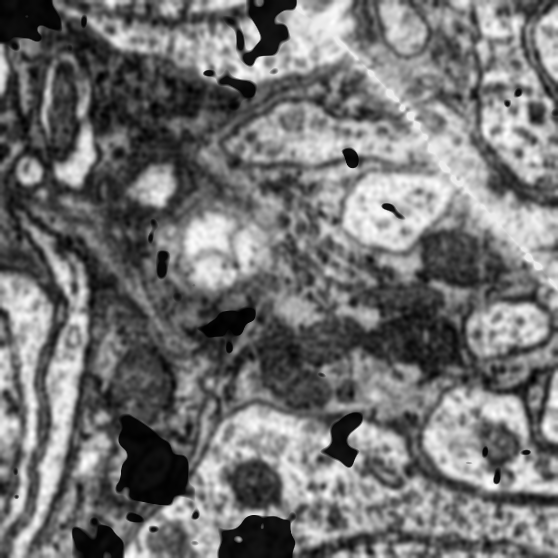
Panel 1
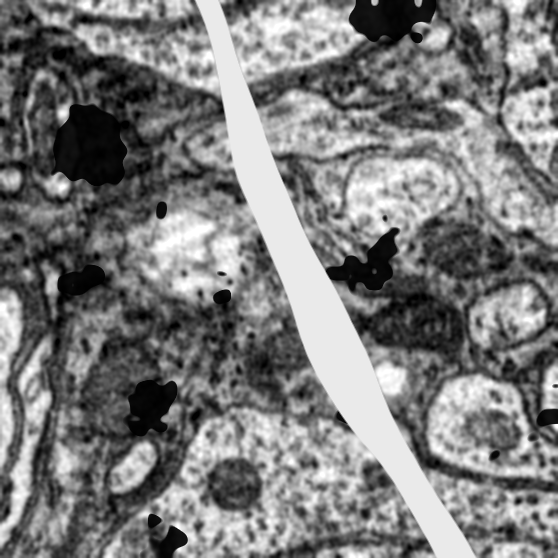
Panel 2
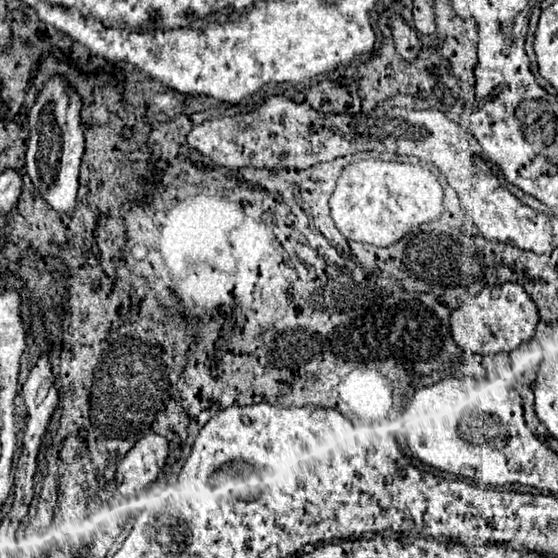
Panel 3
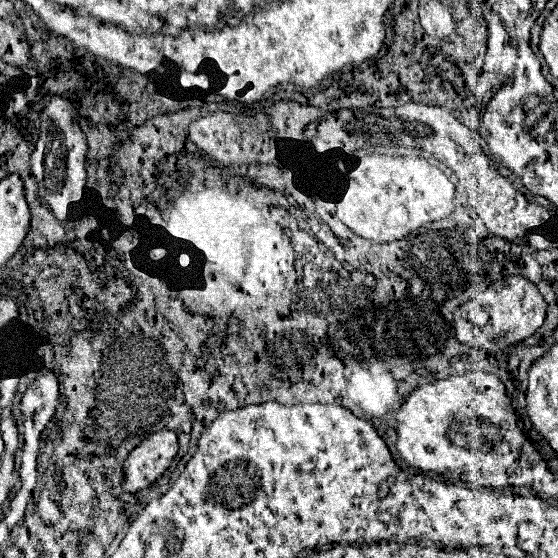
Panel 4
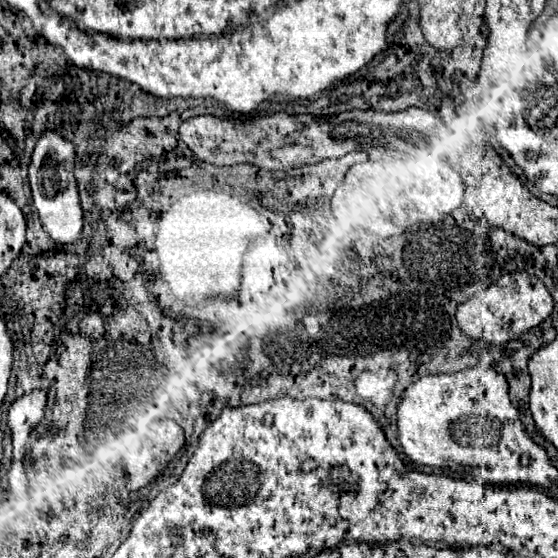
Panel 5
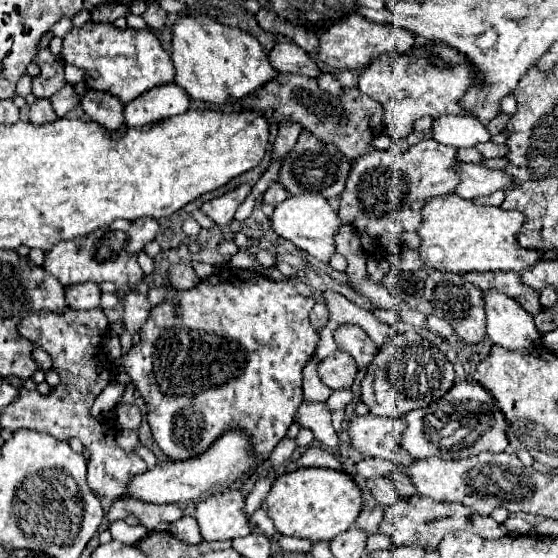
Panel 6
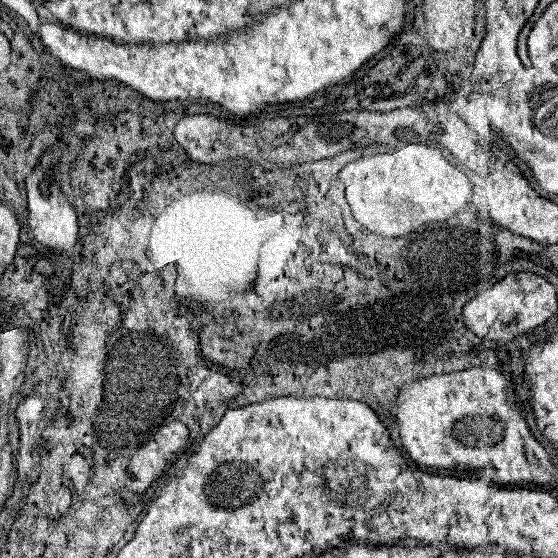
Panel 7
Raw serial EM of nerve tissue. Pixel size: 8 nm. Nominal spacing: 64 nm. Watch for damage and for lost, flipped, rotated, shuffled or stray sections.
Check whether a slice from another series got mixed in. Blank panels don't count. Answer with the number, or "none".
6

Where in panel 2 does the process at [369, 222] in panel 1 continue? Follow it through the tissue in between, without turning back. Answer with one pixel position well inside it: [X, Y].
[392, 198]

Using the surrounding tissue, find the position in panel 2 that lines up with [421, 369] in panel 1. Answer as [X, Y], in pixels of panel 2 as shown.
[430, 355]

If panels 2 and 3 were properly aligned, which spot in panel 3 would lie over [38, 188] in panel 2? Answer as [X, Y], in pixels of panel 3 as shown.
[41, 185]

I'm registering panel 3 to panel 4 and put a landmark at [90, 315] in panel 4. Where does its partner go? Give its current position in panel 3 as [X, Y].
[83, 317]

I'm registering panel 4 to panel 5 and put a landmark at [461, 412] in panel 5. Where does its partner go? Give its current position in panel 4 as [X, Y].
[455, 417]

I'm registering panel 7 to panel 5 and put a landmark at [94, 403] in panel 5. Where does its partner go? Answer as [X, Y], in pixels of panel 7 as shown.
[110, 392]

